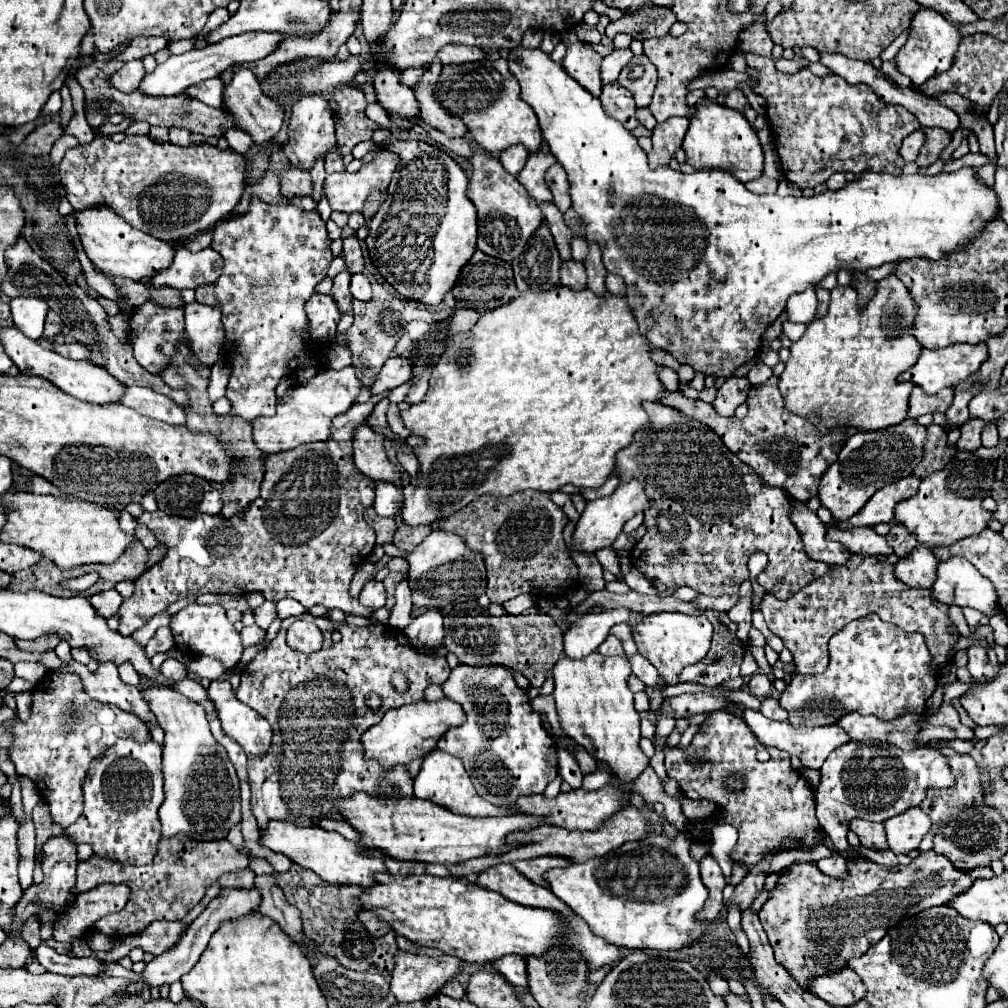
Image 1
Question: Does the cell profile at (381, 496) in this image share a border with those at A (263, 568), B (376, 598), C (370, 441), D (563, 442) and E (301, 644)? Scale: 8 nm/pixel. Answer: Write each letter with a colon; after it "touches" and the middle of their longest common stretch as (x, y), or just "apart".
A: touches (373, 492)
B: apart
C: touches (385, 480)
D: touches (401, 498)
E: apart

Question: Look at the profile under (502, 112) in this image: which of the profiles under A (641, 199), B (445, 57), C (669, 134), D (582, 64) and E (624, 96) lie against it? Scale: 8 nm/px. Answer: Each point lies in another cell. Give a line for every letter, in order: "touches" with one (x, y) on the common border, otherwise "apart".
A: touches (524, 100)
B: touches (464, 62)
C: apart
D: apart
E: apart

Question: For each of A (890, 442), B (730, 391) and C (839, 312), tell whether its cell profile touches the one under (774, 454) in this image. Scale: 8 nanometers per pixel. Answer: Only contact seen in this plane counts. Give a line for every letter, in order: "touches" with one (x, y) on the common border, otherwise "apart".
A: touches (828, 469)
B: touches (719, 414)
C: touches (803, 416)

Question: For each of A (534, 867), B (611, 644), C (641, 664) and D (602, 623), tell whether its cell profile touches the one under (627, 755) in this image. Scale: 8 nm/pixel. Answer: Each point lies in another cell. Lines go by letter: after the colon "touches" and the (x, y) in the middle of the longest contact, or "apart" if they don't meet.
A: apart
B: touches (608, 655)
C: touches (630, 664)
D: touches (578, 658)

